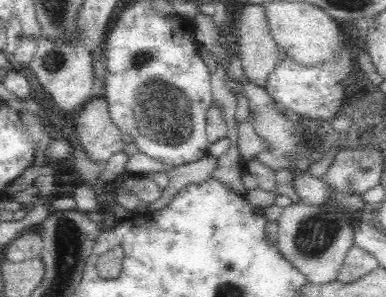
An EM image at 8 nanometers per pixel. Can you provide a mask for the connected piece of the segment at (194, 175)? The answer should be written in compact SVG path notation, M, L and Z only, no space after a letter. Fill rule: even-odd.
M207 154L201 160L163 168L161 172L168 176L170 182L162 189L161 196L155 202L149 203L148 212L152 213L163 209L185 185L211 179L211 172L215 166L217 166L216 157Z

